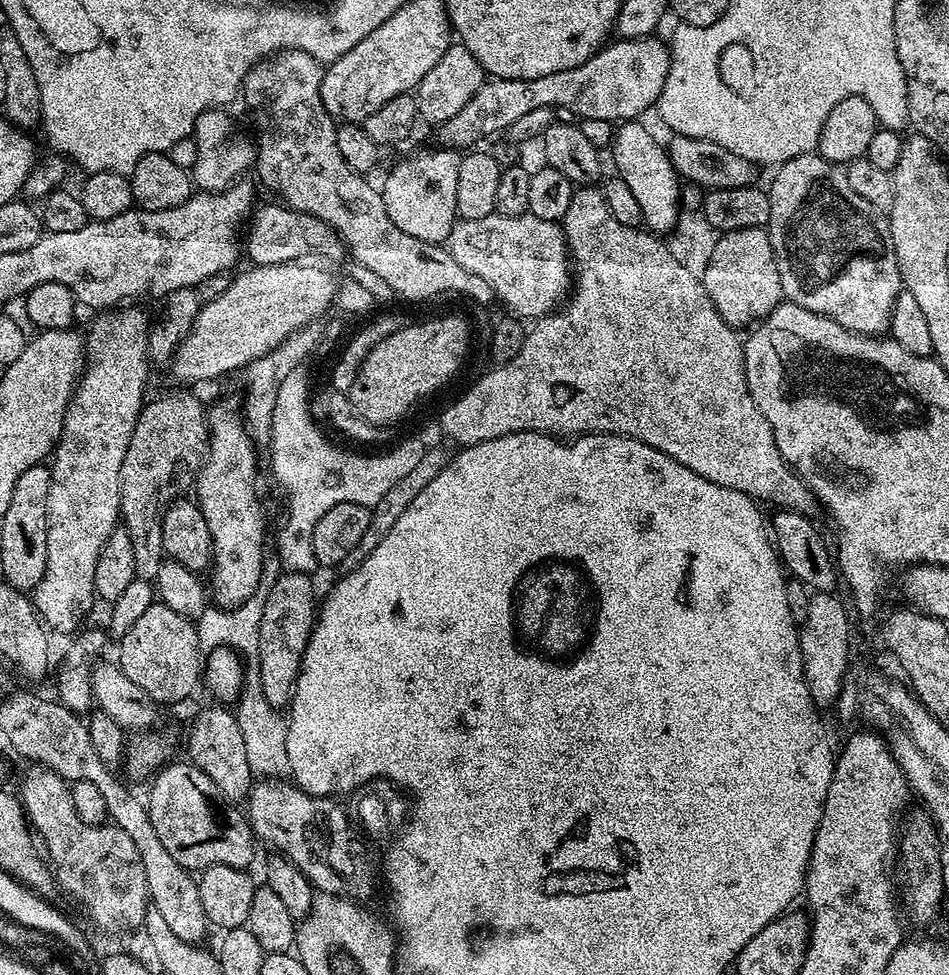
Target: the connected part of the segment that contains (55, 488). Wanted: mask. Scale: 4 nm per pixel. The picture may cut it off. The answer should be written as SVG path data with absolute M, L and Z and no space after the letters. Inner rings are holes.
M85 367L80 383L72 394L72 401L68 403L60 441L50 460L50 494L46 494L46 574L42 574L42 582L38 582L34 589L36 615L40 617L45 629L53 633L75 633L81 627L79 624L87 618L92 603L97 603L94 570L98 567L102 546L106 546L106 538L110 538L110 534L114 534L121 523L122 458L126 458L130 434L134 434L134 426L146 404L144 391L148 388L148 382L150 372L89 370Z

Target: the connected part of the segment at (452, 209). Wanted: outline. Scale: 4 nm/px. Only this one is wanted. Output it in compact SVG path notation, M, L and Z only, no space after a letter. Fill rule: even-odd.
M437 149L414 154L398 163L382 183L381 189L386 212L394 226L410 237L431 244L445 243L458 219L457 180L461 153L457 149Z

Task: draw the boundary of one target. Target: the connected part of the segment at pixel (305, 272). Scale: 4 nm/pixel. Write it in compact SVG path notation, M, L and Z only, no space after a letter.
M299 262L280 265L255 265L253 272L244 272L233 279L228 289L218 298L208 303L201 303L200 313L188 337L178 346L178 350L170 361L172 376L177 385L194 386L203 380L216 380L227 372L247 369L256 359L274 351L284 339L290 338L297 329L307 328L315 321L316 312L324 307L332 308L336 298L338 280L331 276L327 267L317 266L312 262Z

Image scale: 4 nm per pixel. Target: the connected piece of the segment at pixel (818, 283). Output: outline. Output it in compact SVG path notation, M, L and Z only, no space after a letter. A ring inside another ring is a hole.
M816 152L790 158L775 172L772 185L766 188L770 206L766 231L774 250L784 300L814 314L822 314L860 336L887 333L894 302L902 290L887 219L850 187L841 165L830 162Z

